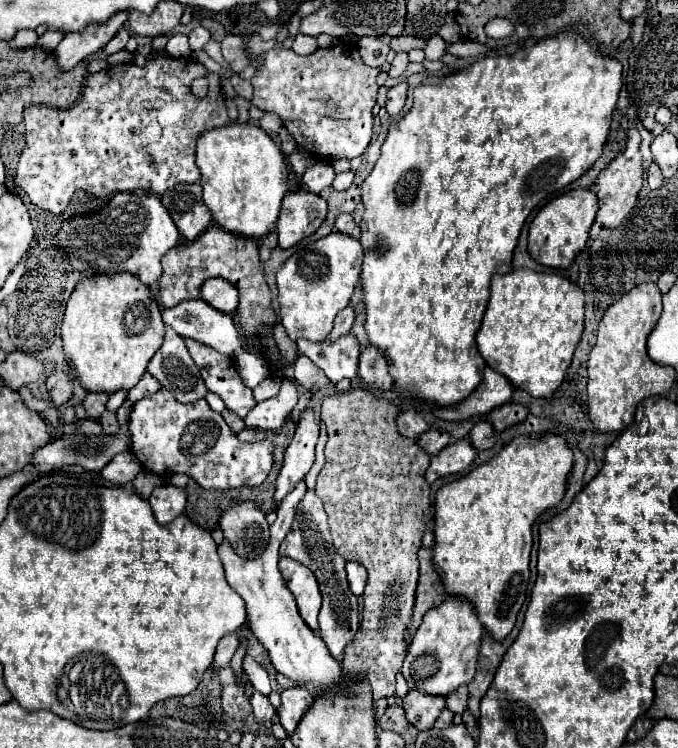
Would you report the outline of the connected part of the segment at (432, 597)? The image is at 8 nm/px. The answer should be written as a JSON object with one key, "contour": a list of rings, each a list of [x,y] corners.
{"contour":[[[422,547],[418,551],[418,559],[420,559],[420,581],[418,581],[418,589],[416,589],[414,619],[412,619],[412,625],[410,625],[406,643],[416,633],[416,627],[420,625],[424,613],[428,609],[432,609],[432,607],[438,607],[446,599],[446,591],[444,591],[444,585],[440,581],[440,575],[436,573],[436,569],[432,565],[432,549]]]}

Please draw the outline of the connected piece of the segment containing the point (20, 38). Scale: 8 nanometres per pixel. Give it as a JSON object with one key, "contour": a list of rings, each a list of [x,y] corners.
{"contour":[[[18,31],[16,33],[16,39],[12,39],[10,41],[10,45],[14,47],[14,49],[22,49],[22,47],[34,47],[34,43],[38,41],[38,35],[36,35],[36,31]]]}

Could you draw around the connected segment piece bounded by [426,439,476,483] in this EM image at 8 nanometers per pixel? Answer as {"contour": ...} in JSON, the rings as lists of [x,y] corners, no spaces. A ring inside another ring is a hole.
{"contour":[[[458,439],[444,447],[440,455],[434,455],[430,467],[426,471],[426,481],[434,483],[438,477],[454,475],[464,471],[476,459],[476,449],[470,445],[468,439]]]}

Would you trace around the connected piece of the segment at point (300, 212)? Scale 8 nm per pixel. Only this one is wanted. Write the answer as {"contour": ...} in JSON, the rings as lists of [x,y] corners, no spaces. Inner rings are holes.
{"contour":[[[296,191],[288,193],[282,199],[280,219],[276,221],[278,227],[278,247],[288,249],[298,241],[310,237],[316,227],[324,221],[328,211],[328,203],[310,191]]]}

